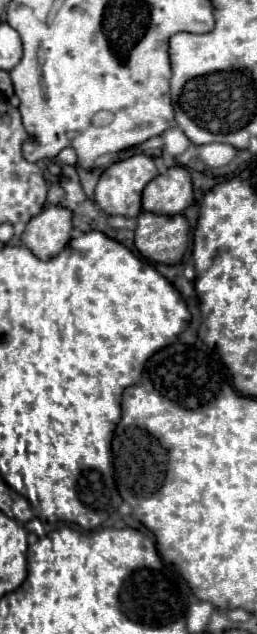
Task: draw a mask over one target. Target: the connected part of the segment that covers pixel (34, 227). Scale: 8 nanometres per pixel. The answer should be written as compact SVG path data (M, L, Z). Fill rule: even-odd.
M46 206L26 224L22 244L40 260L54 258L70 242L70 232L74 228L72 216L72 210L64 206Z

